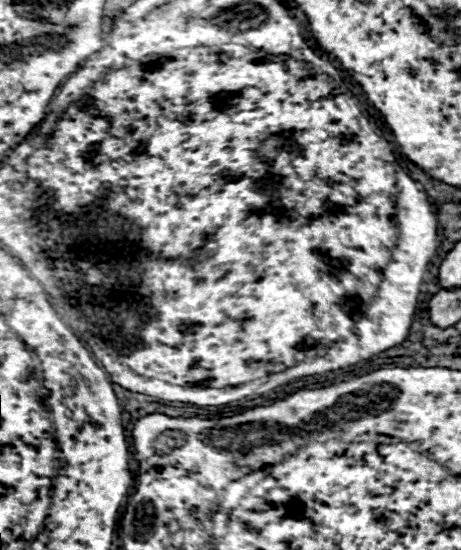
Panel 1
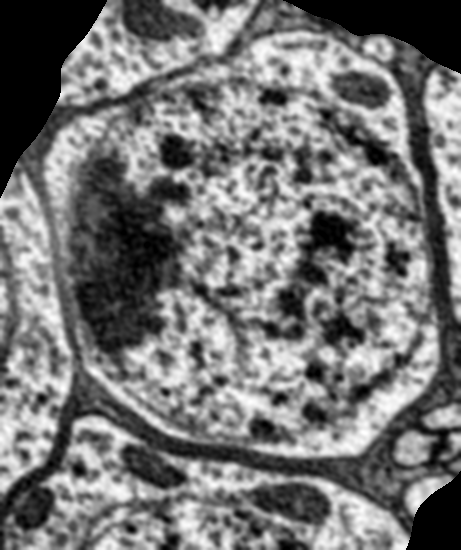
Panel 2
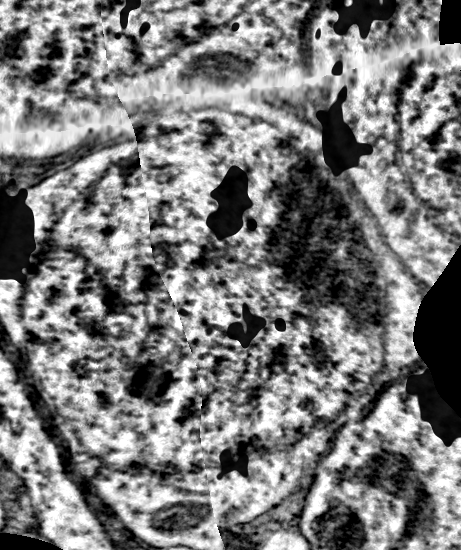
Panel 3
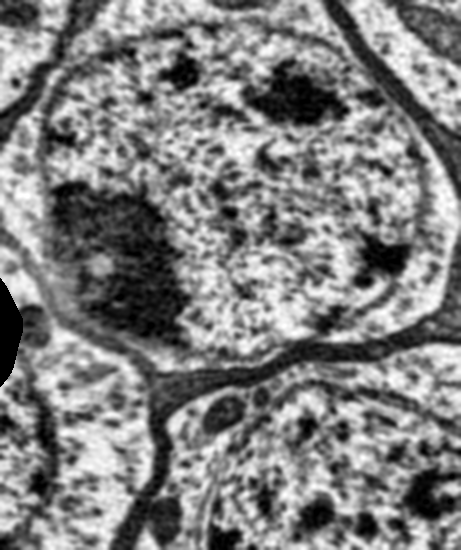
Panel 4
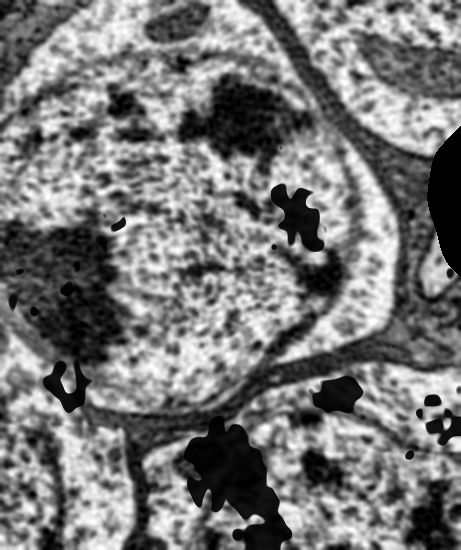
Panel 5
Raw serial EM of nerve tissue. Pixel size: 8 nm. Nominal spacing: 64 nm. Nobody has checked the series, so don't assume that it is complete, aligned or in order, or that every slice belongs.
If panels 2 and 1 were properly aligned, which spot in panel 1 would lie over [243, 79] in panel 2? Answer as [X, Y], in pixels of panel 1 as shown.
[119, 63]

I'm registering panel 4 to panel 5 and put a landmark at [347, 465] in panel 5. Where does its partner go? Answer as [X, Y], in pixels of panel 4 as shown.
[342, 424]

